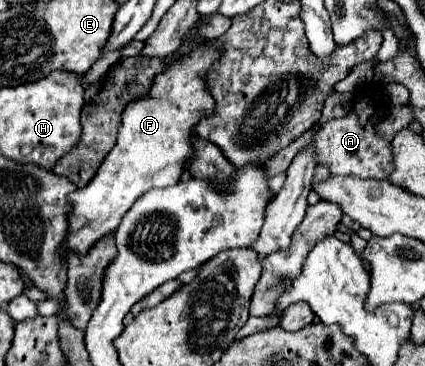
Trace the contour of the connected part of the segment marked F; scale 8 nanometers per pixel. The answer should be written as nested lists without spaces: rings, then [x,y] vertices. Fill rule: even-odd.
[[[209,47],[203,49],[193,49],[187,57],[179,59],[179,63],[175,63],[167,73],[157,75],[157,79],[153,81],[153,89],[131,101],[125,107],[123,113],[123,121],[119,127],[119,135],[117,135],[117,143],[115,147],[109,151],[109,155],[105,157],[105,163],[101,163],[97,175],[87,183],[87,187],[77,189],[73,193],[69,193],[69,229],[67,235],[61,243],[61,251],[63,251],[63,259],[67,255],[71,255],[71,251],[75,255],[87,255],[89,247],[93,247],[93,243],[97,243],[99,239],[103,239],[105,235],[113,233],[119,223],[121,217],[129,211],[129,207],[149,189],[153,187],[169,187],[175,185],[191,157],[191,135],[193,135],[193,127],[197,125],[197,121],[213,111],[213,97],[209,95],[207,87],[205,87],[205,71],[211,67],[211,63],[219,59],[219,51],[213,51]]]

